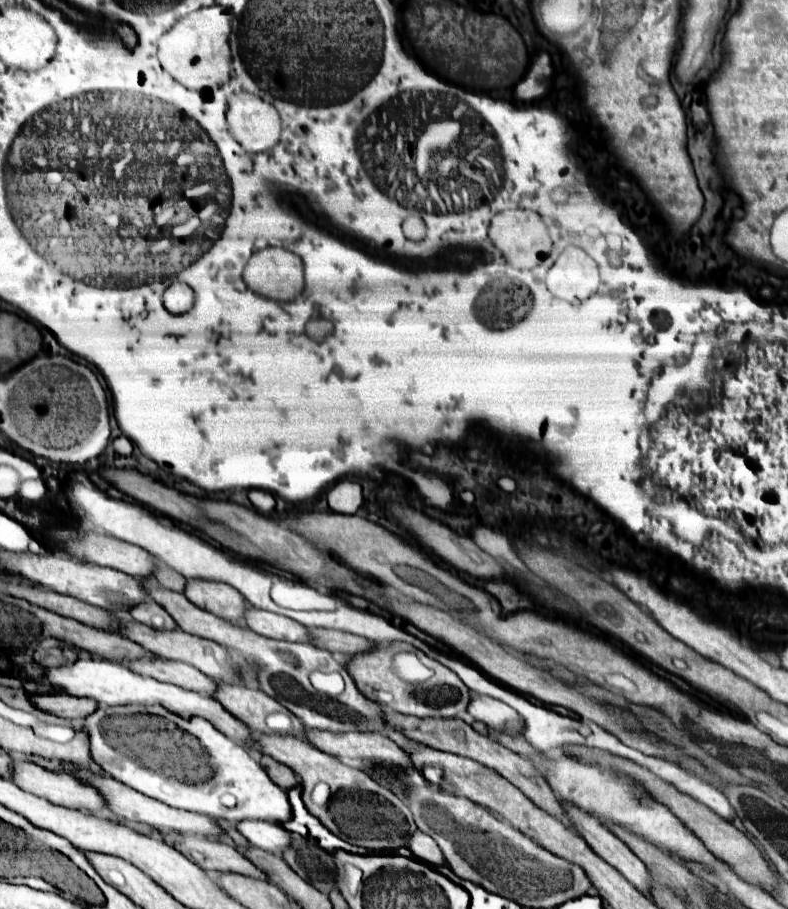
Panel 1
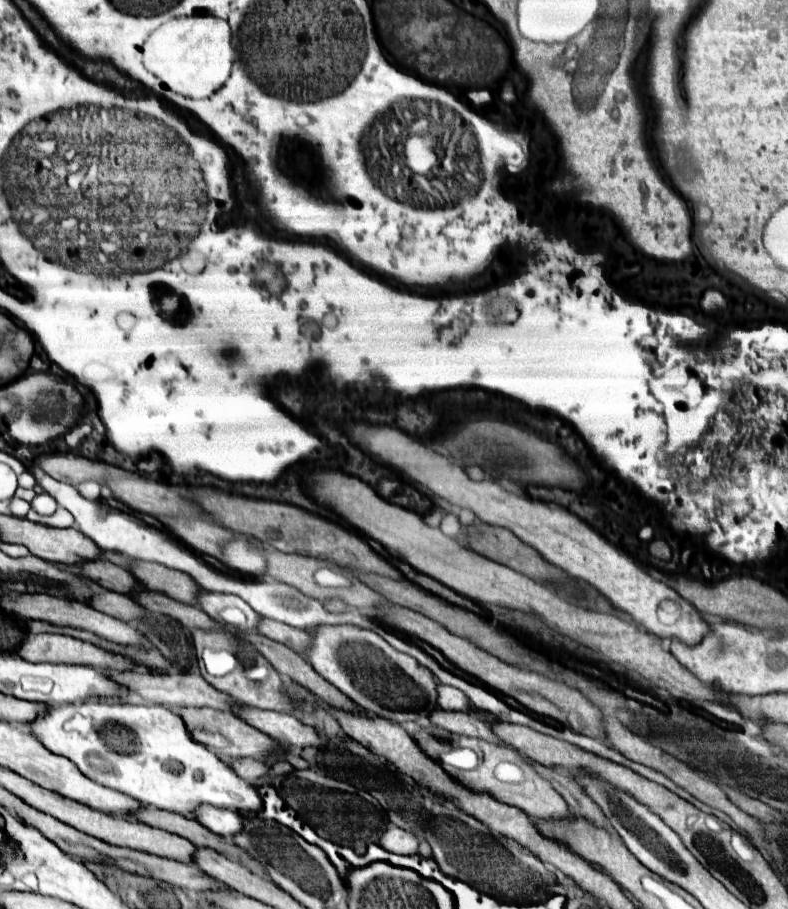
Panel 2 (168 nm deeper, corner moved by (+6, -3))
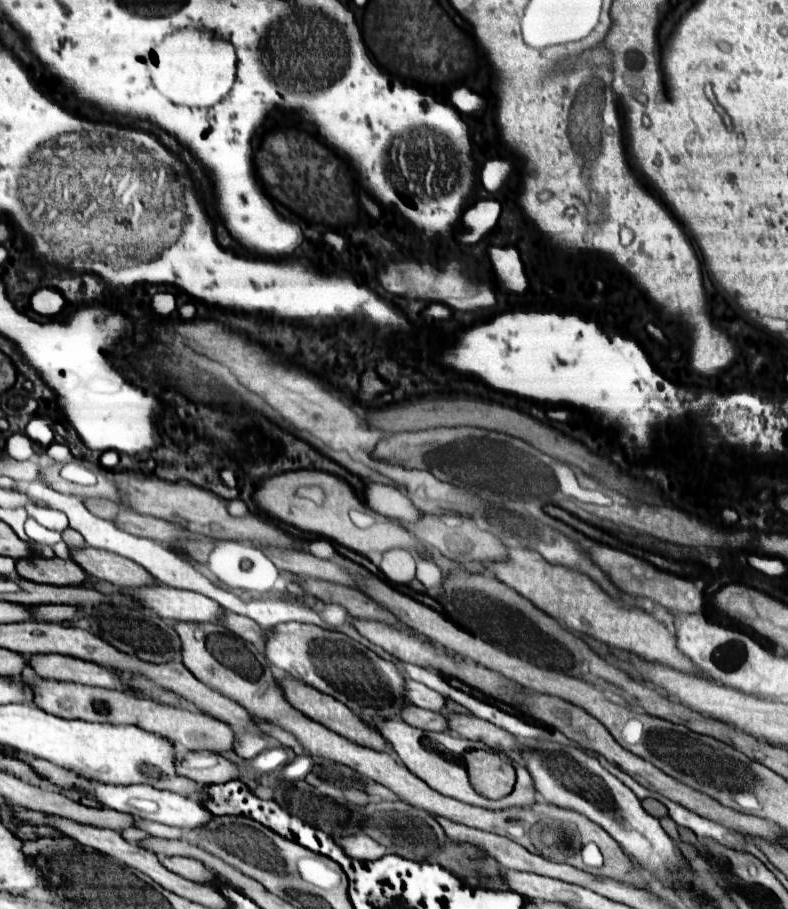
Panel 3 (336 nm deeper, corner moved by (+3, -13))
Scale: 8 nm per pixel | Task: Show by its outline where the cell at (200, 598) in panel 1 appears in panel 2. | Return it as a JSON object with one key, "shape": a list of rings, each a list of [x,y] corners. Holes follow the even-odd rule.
{"shape":[[[131,558],[129,572],[139,580],[139,584],[147,590],[167,594],[179,602],[191,604],[199,592],[199,586],[183,572],[171,570],[167,566],[159,566],[155,562],[139,562]]]}

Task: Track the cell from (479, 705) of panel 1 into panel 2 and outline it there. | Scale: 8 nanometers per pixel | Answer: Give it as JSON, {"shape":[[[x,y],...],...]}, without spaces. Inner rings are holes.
{"shape":[[[439,684],[439,698],[437,706],[443,710],[467,710],[467,696],[453,686]]]}

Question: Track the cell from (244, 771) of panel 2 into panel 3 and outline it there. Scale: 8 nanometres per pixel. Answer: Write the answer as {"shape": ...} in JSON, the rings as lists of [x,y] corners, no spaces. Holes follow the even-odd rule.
{"shape":[[[209,751],[188,752],[181,759],[177,753],[175,768],[178,774],[202,784],[224,784],[230,780],[240,780],[240,770],[234,762]]]}

